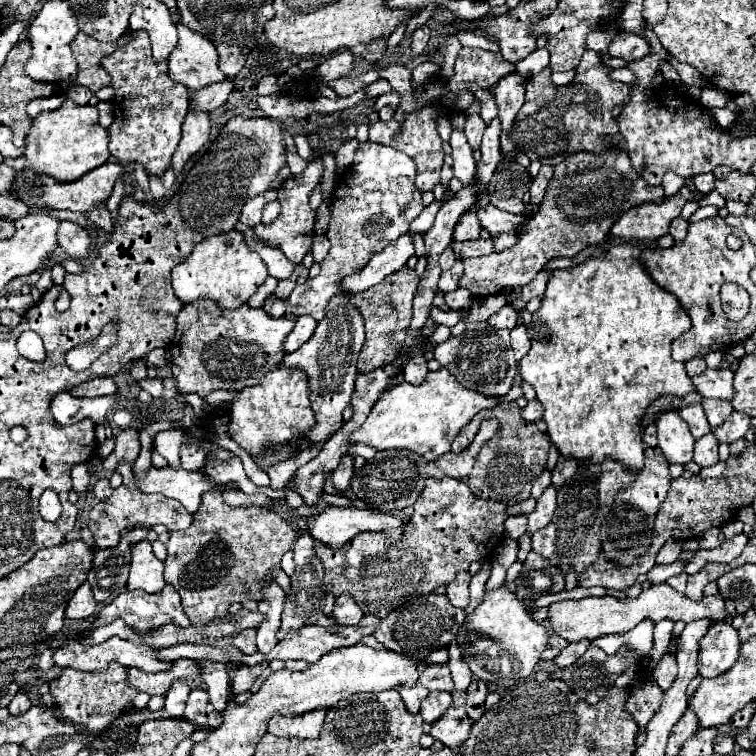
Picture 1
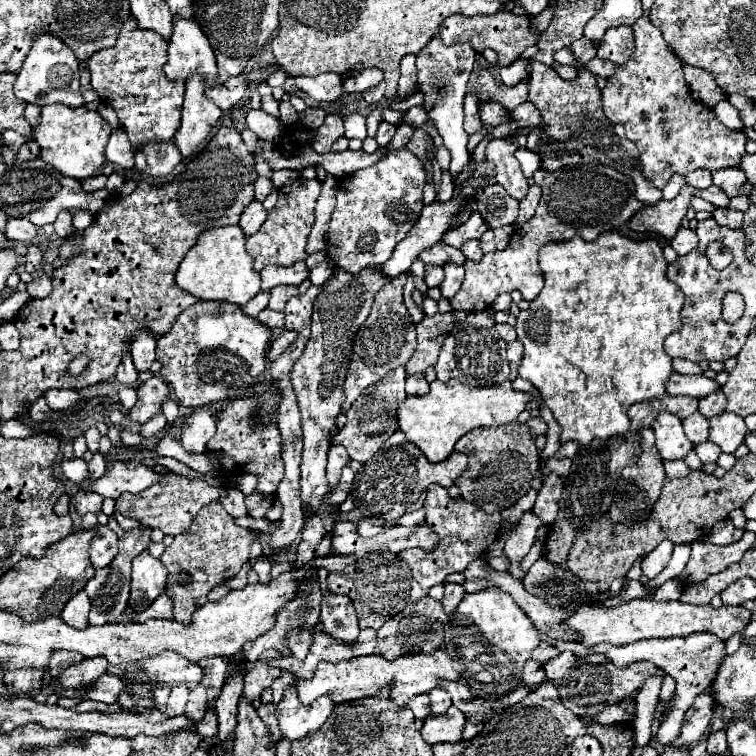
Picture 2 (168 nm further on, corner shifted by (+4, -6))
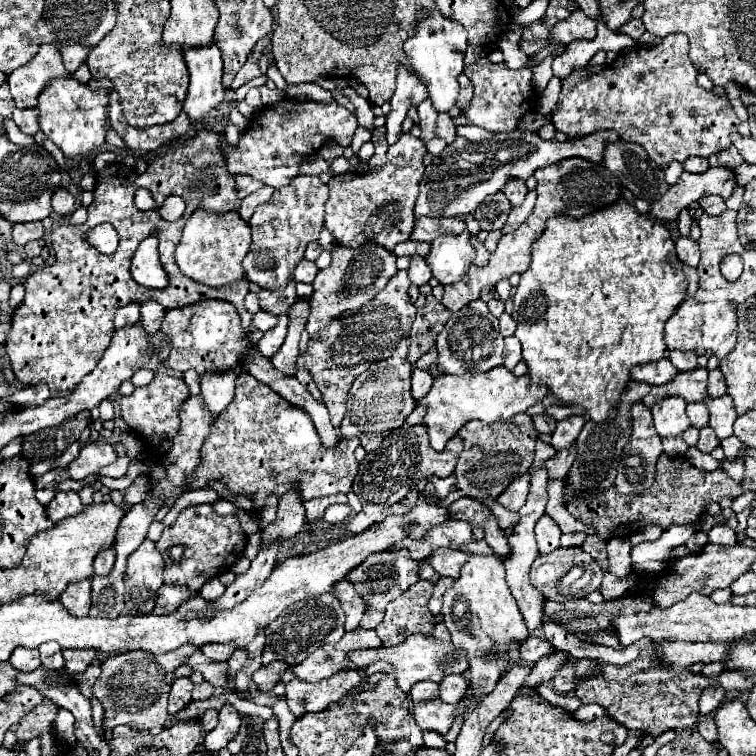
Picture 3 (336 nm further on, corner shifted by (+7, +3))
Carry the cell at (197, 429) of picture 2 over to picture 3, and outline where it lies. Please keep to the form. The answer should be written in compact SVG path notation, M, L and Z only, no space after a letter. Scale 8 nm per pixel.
M234 370L226 372L206 372L202 374L202 398L206 398L206 406L214 412L222 412L234 398L236 390L236 374Z

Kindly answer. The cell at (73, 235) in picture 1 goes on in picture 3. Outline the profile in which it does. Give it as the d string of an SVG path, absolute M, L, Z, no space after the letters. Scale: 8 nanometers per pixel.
M58 188L52 196L52 208L56 214L72 214L76 210L76 196L72 196L66 188Z

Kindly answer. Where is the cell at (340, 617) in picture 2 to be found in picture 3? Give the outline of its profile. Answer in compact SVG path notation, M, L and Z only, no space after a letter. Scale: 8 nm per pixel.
M338 582L336 586L336 596L346 612L346 632L356 630L364 612L366 612L366 602L362 600L362 596L354 590L352 582Z

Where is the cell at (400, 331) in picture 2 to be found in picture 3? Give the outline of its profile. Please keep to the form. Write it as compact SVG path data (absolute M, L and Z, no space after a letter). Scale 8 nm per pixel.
M406 270L396 272L388 280L386 288L376 298L372 298L366 306L354 312L350 318L334 320L324 330L318 330L314 336L310 336L308 350L298 356L296 370L304 366L310 372L314 384L322 392L334 428L342 424L342 418L346 414L346 396L352 382L362 372L366 372L374 362L390 358L396 346L400 344L400 340L410 334L416 316L416 306L410 304L408 300L408 288L410 288L410 280Z

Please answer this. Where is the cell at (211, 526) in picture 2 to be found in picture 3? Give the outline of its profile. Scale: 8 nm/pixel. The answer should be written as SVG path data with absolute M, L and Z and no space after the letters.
M210 504L190 506L184 508L172 526L166 526L156 548L160 550L166 568L164 568L164 582L190 586L194 594L200 592L202 584L210 578L228 572L236 560L242 558L246 546L246 534L234 516L218 516Z

